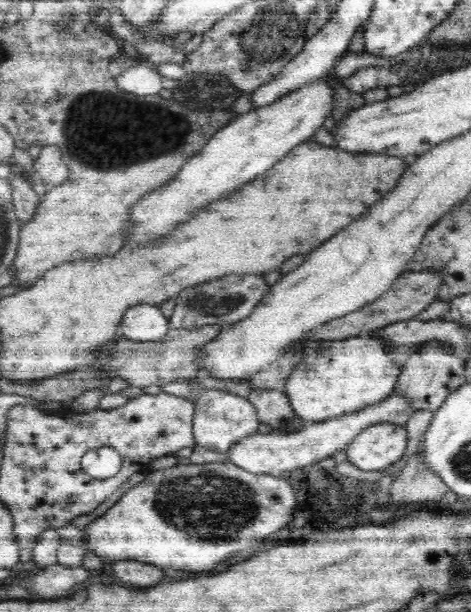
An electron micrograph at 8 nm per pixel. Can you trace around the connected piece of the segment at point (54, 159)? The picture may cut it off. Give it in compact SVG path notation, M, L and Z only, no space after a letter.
M43 145L39 156L34 159L33 164L29 167L29 171L47 187L60 185L70 175L60 150L55 145Z

